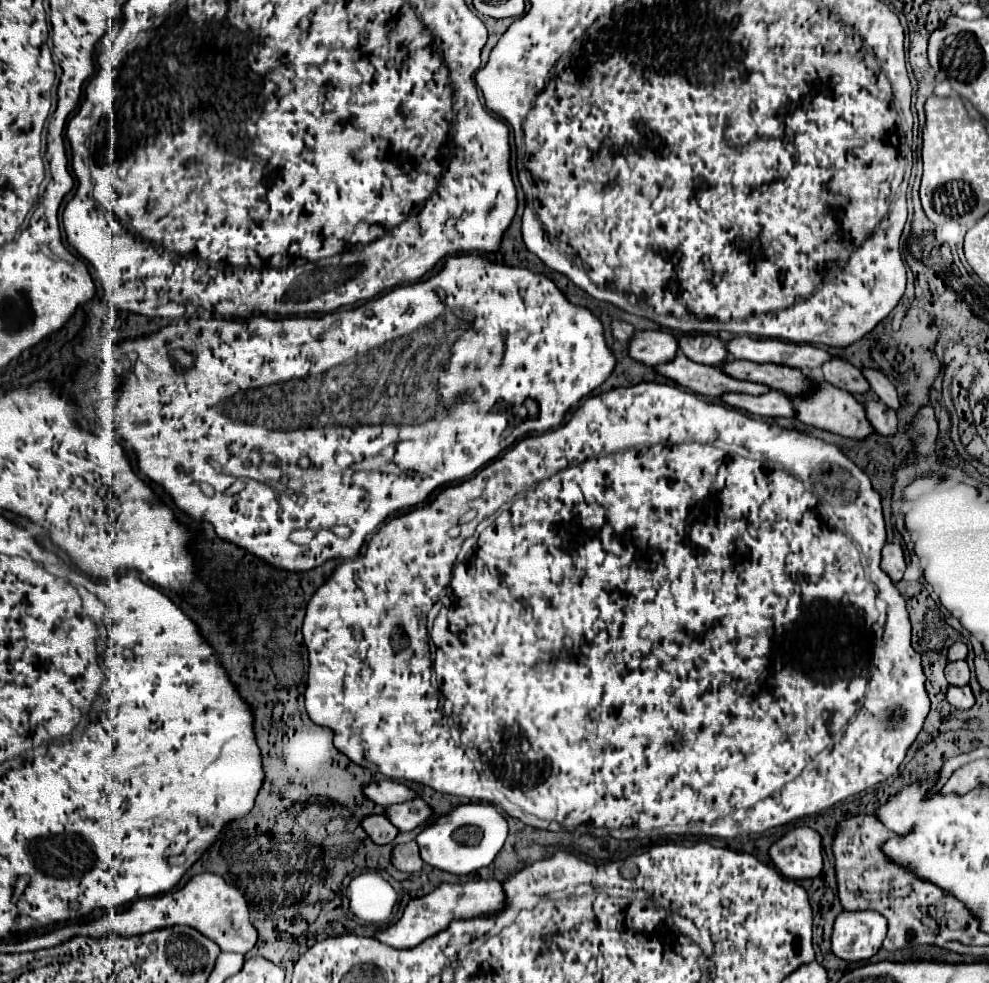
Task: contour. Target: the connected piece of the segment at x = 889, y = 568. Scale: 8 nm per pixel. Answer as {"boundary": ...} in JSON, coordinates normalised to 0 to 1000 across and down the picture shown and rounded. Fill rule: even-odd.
{"boundary":[[[897,552],[893,556],[893,569],[891,569],[891,577],[897,581],[897,585],[901,585],[901,589],[907,593],[911,591],[917,571],[915,571],[915,563],[913,556],[909,552]]]}

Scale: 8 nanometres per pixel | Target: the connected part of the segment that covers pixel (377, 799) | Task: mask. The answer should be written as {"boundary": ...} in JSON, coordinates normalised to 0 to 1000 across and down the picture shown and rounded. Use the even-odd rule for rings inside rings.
{"boundary":[[[385,795],[385,797],[375,797],[367,803],[367,807],[371,809],[371,813],[375,813],[381,819],[401,819],[401,817],[410,817],[410,815],[418,815],[424,809],[414,803],[407,797],[399,797],[399,795]]]}

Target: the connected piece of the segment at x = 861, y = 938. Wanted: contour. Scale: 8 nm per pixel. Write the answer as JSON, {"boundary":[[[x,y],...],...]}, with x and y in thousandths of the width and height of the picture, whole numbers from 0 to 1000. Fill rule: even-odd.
{"boundary":[[[850,927],[842,943],[842,969],[854,978],[879,976],[897,951],[897,935],[887,927]]]}

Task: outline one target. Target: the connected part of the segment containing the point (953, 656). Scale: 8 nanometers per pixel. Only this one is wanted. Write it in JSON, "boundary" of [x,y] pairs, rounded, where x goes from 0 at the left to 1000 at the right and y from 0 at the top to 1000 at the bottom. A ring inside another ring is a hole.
{"boundary":[[[972,652],[964,654],[964,658],[960,660],[960,666],[958,666],[958,672],[962,672],[962,674],[970,672],[970,670],[978,670],[978,656]]]}

